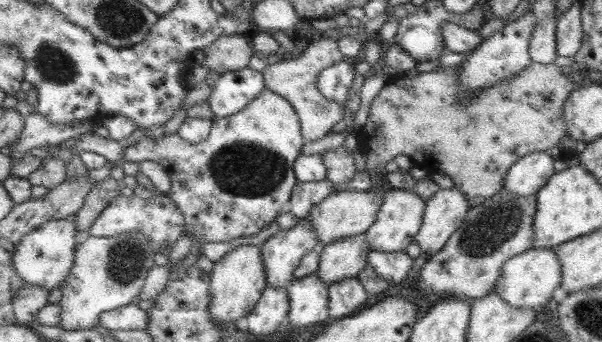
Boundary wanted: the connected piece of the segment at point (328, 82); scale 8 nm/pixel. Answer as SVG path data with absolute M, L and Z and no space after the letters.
M352 59L336 63L321 72L318 88L330 99L345 105L356 80L355 62Z

